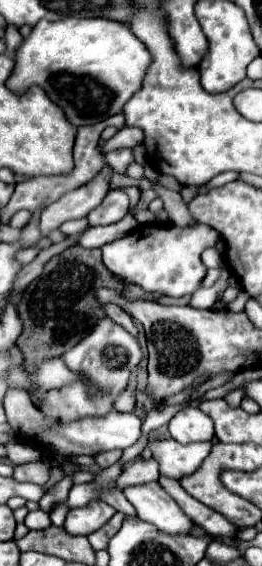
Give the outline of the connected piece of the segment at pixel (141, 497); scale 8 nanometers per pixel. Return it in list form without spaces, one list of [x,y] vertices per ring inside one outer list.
[[[159,482],[127,486],[123,492],[137,510],[137,516],[145,522],[155,524],[163,532],[187,534],[193,526],[193,522],[179,510],[179,506],[159,486]]]

